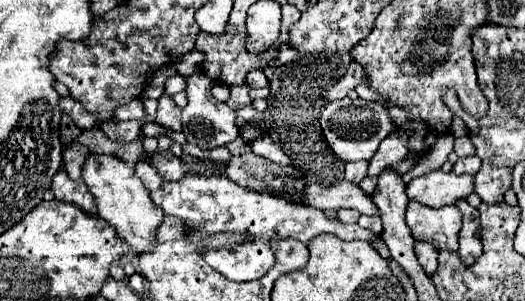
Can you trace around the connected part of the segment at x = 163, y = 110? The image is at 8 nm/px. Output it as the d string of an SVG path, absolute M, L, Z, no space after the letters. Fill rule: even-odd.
M164 94L160 100L158 100L158 112L156 112L156 124L160 124L162 128L166 130L172 130L172 132L180 132L182 128L182 122L180 122L180 114L182 110L178 106L174 106L174 102Z

